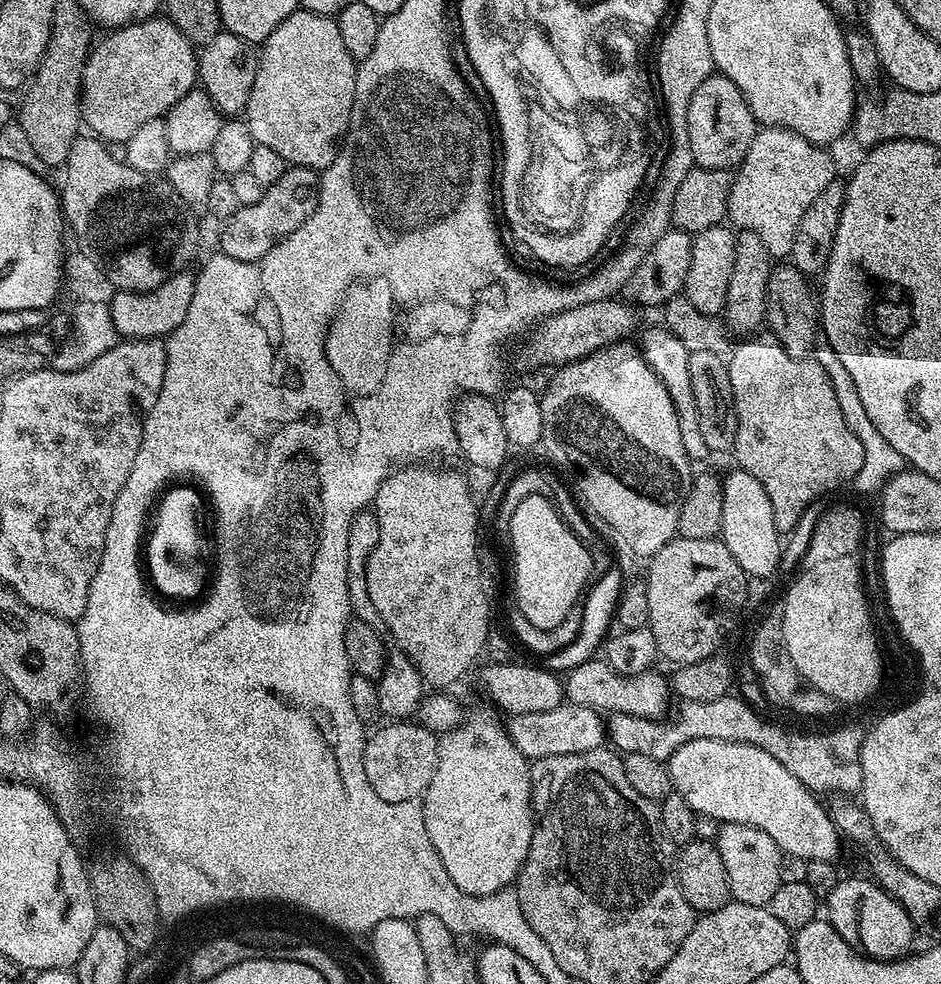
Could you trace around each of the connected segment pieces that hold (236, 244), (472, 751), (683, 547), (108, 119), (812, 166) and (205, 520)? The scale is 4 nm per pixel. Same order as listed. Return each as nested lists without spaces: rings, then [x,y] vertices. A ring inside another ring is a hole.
[[[289,166],[270,187],[264,189],[262,198],[254,202],[254,206],[240,206],[228,220],[224,233],[220,236],[219,251],[238,262],[254,262],[262,258],[282,238],[294,234],[310,214],[314,214],[314,206],[318,206],[321,173],[314,168],[297,168]]]
[[[488,716],[465,719],[453,732],[443,733],[438,743],[438,766],[422,803],[426,834],[430,834],[430,842],[438,858],[442,858],[442,866],[446,866],[448,880],[471,896],[486,896],[515,885],[520,867],[526,862],[534,829],[530,761],[514,746],[507,727]]]
[[[680,536],[662,546],[662,550],[654,553],[647,564],[646,602],[650,606],[647,627],[654,634],[654,642],[658,642],[660,656],[673,660],[673,665],[679,666],[717,655],[719,648],[716,647],[723,642],[724,635],[735,626],[740,607],[745,607],[749,579],[744,575],[742,566],[734,562],[734,554],[730,554],[723,539],[703,540]]]
[[[157,14],[148,17],[147,20],[133,20],[132,23],[123,25],[115,30],[107,33],[108,37],[104,41],[97,43],[92,51],[88,54],[88,62],[84,67],[84,87],[80,89],[80,106],[82,109],[82,120],[85,125],[88,124],[93,133],[99,139],[114,143],[127,144],[129,138],[133,136],[141,126],[146,126],[146,122],[151,120],[159,120],[168,115],[168,111],[174,106],[174,102],[178,102],[185,96],[189,90],[197,87],[198,84],[198,52],[191,40],[186,38],[186,34],[178,27],[174,21],[165,18],[163,15]]]
[[[761,127],[750,142],[744,161],[735,169],[727,219],[733,220],[737,229],[758,234],[773,258],[791,257],[802,214],[837,179],[836,164],[828,152],[831,151],[827,147],[789,128]]]
[[[171,488],[163,493],[159,501],[160,509],[158,504],[154,512],[156,525],[153,528],[151,525],[146,540],[146,572],[151,587],[157,593],[160,591],[164,596],[192,602],[205,591],[210,580],[210,565],[214,560],[214,516],[199,491],[196,493],[192,488]]]

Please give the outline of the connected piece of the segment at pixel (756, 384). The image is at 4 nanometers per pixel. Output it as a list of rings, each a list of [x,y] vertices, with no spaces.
[[[756,338],[745,339],[748,340],[745,344],[738,345],[728,360],[730,390],[734,394],[734,410],[738,418],[734,457],[743,471],[754,474],[754,478],[762,482],[762,490],[766,490],[766,498],[770,498],[770,510],[774,510],[774,526],[781,534],[788,534],[799,526],[804,511],[819,496],[855,481],[858,470],[862,470],[864,451],[862,442],[858,442],[854,430],[850,430],[846,418],[842,418],[826,370],[822,370],[814,358],[799,360],[786,354],[777,340],[752,339]]]

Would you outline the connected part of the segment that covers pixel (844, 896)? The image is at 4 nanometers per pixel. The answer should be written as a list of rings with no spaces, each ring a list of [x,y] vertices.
[[[845,875],[838,882],[838,886],[830,890],[830,894],[826,897],[826,904],[828,904],[828,913],[826,913],[828,923],[862,955],[887,962],[898,960],[913,951],[912,919],[900,903],[875,880],[871,878],[863,880],[860,876]]]

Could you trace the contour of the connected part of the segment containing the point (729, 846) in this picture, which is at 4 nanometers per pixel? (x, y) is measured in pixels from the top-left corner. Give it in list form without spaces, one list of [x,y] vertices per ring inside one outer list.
[[[721,823],[720,832],[716,835],[715,846],[722,858],[722,866],[726,866],[726,878],[731,899],[746,906],[765,907],[770,898],[774,898],[774,890],[782,882],[780,876],[780,847],[762,830],[749,824]]]

